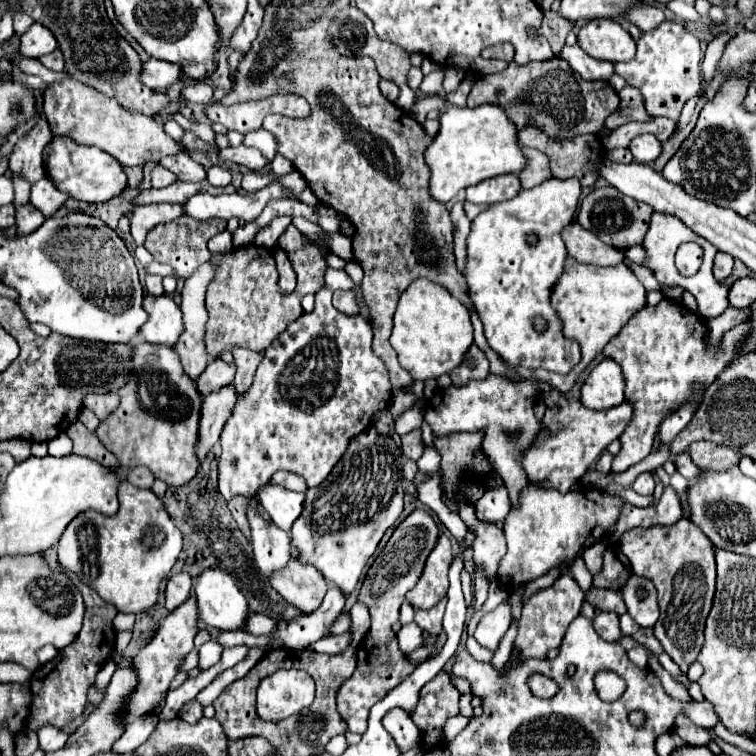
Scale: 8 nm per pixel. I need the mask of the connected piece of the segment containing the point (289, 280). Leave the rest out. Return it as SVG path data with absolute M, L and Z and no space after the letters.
M276 249L274 259L278 263L278 285L280 285L282 293L292 293L296 287L296 275L294 275L294 269L292 269L288 257L280 249Z

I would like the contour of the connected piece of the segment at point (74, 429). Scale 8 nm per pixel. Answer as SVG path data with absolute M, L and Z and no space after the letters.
M80 421L72 423L72 427L66 429L66 435L74 441L74 453L76 455L84 455L84 457L92 457L92 459L98 459L102 461L104 465L110 465L110 467L118 467L118 461L116 457L110 453L110 451L102 451L102 443L98 441L96 433L88 431Z

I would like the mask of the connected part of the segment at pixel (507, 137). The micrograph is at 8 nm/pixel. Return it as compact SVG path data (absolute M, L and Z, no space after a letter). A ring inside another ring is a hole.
M450 105L440 113L440 129L424 151L426 165L430 167L430 197L448 203L458 191L476 185L488 177L502 173L518 173L524 167L524 157L518 145L518 133L506 119L502 107L454 107Z

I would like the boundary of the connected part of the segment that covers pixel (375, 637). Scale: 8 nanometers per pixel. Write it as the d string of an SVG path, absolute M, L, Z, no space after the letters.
M416 509L412 511L394 531L382 553L374 559L372 567L366 573L362 583L358 601L368 605L370 609L370 631L364 637L364 643L358 647L358 665L354 675L340 687L338 691L338 711L342 719L348 723L350 733L364 733L366 719L374 703L378 703L388 691L392 691L398 683L402 683L412 671L412 663L404 659L404 653L398 649L396 633L392 629L398 623L398 611L404 603L404 595L418 583L426 557L430 555L432 547L436 545L440 531L428 511Z

